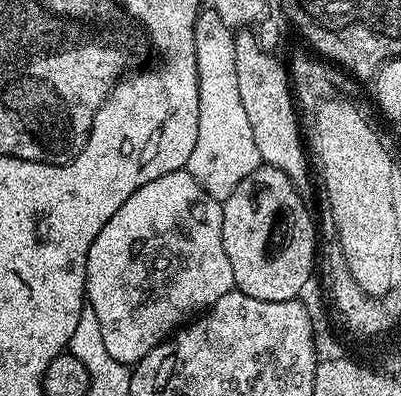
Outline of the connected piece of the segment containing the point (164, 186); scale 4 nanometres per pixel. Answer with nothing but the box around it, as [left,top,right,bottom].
[85,169,234,365]

